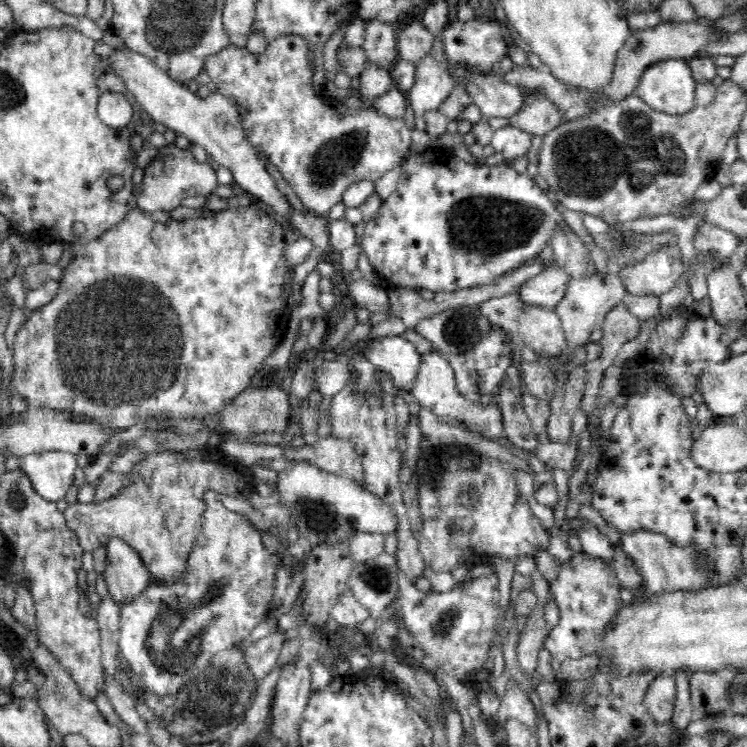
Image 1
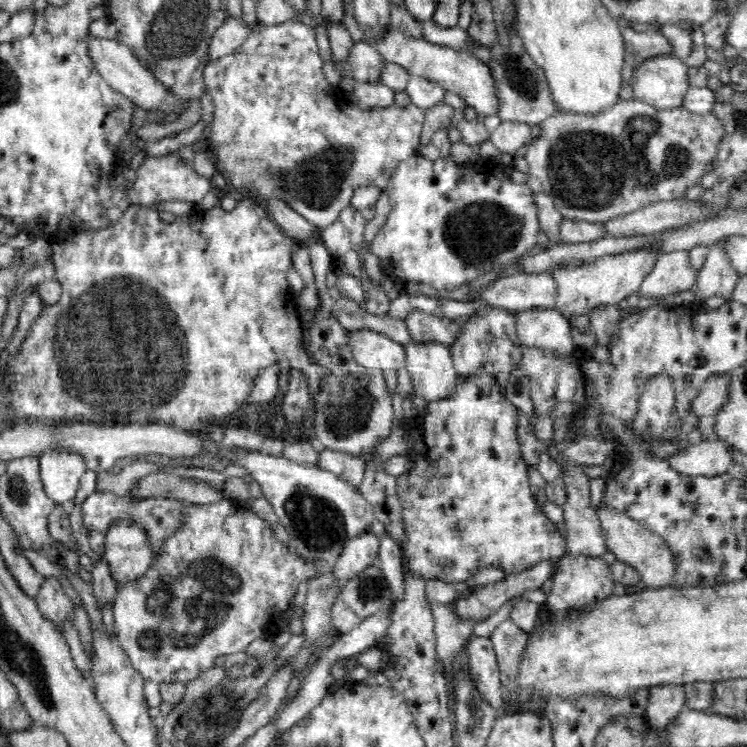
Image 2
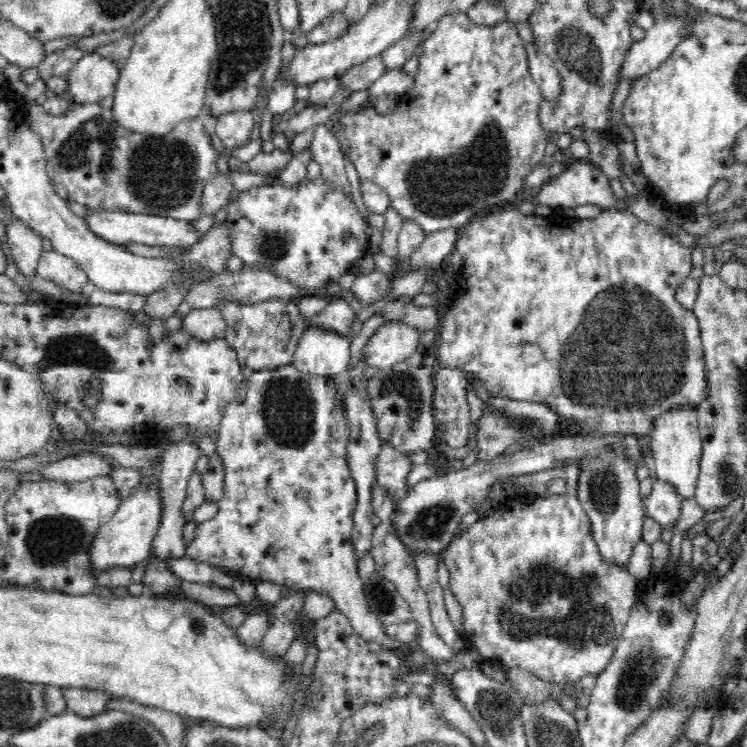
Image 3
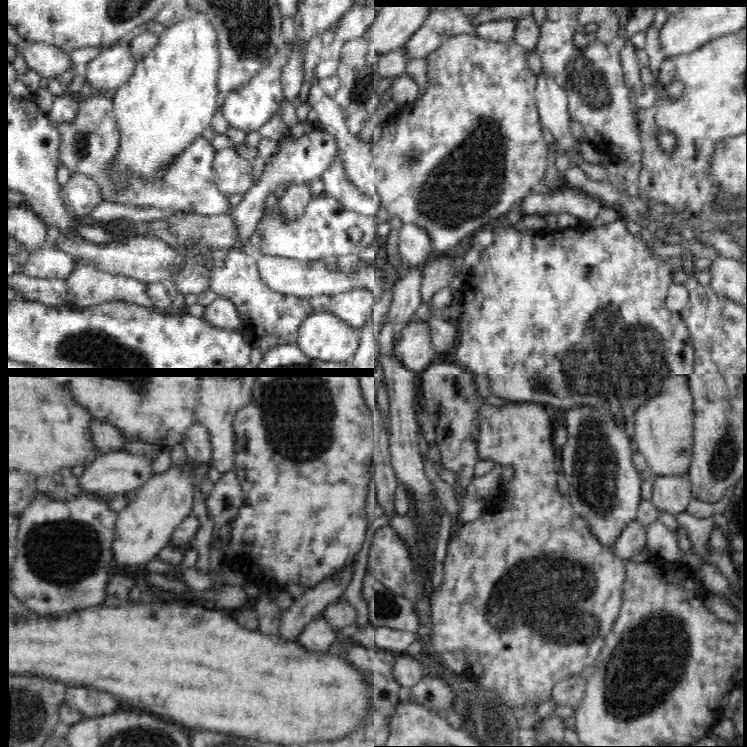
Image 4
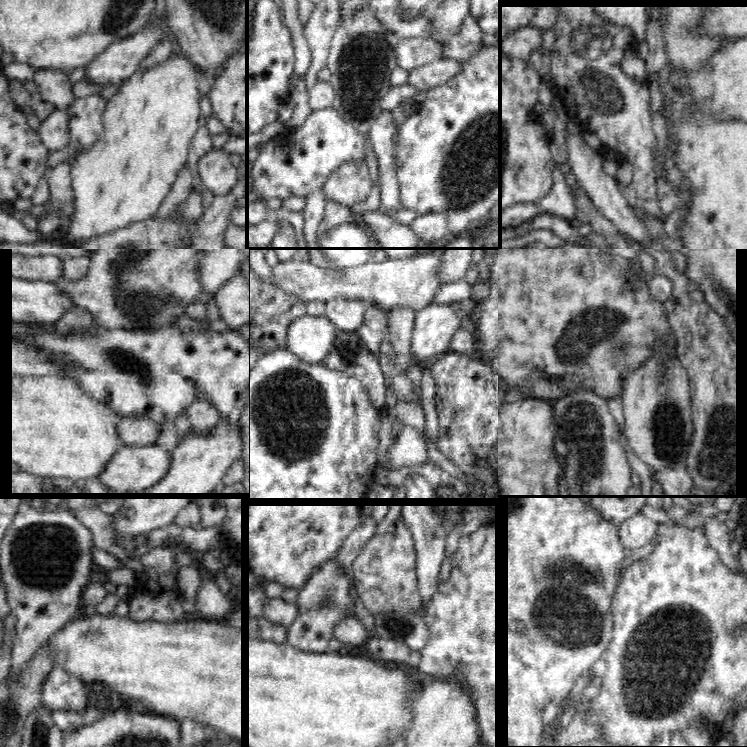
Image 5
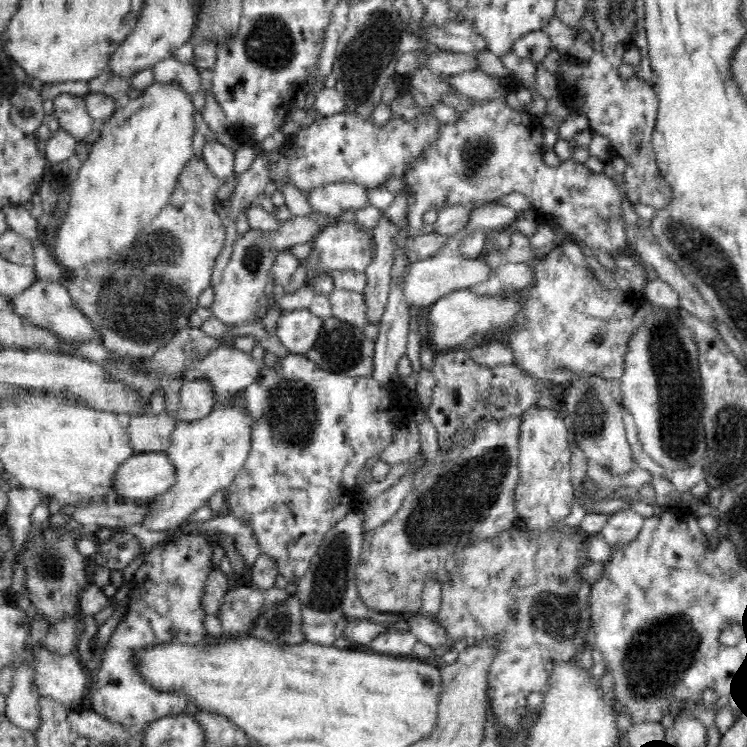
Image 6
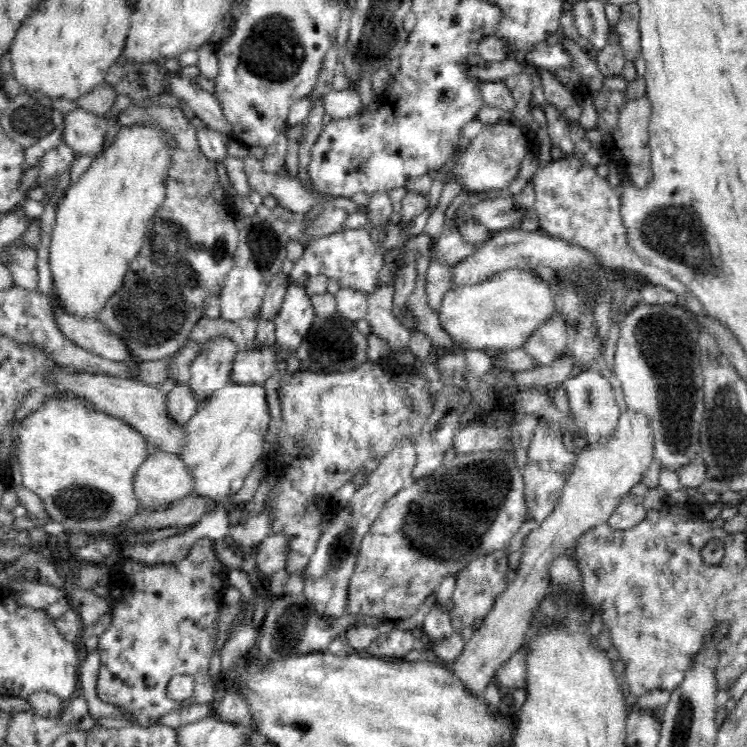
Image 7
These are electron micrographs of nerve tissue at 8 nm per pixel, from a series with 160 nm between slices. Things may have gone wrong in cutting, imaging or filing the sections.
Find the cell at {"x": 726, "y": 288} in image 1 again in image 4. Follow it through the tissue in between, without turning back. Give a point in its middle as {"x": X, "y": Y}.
{"x": 21, "y": 223}

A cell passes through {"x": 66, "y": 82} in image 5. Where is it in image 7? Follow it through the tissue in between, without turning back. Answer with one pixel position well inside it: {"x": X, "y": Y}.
{"x": 84, "y": 132}

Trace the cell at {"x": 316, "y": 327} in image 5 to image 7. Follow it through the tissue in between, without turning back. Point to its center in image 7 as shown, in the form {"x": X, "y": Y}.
{"x": 295, "y": 317}

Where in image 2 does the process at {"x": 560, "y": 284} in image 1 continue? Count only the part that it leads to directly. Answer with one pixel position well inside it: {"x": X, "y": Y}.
{"x": 518, "y": 292}

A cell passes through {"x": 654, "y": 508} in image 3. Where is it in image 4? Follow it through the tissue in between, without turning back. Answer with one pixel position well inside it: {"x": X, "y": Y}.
{"x": 670, "y": 494}

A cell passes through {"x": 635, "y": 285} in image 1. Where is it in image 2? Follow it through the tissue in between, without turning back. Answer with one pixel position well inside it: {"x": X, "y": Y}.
{"x": 671, "y": 274}

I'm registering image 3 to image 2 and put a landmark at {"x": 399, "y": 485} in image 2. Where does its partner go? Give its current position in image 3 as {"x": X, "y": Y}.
{"x": 347, "y": 485}

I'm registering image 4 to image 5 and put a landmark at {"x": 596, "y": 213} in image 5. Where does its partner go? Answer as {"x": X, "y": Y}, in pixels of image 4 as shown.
{"x": 591, "y": 212}

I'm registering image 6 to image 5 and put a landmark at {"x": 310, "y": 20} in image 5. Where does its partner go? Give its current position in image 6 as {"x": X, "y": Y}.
{"x": 310, "y": 23}

